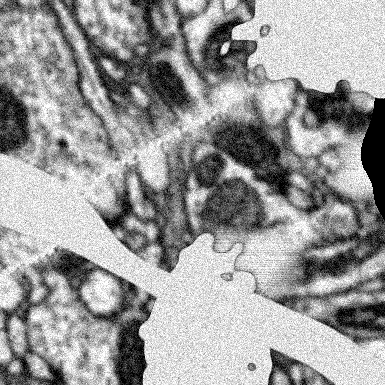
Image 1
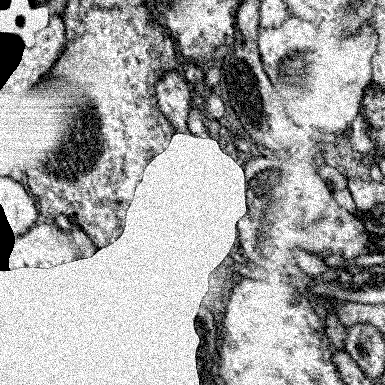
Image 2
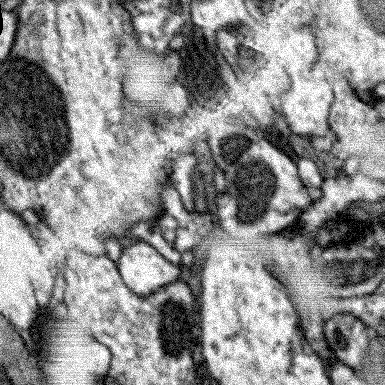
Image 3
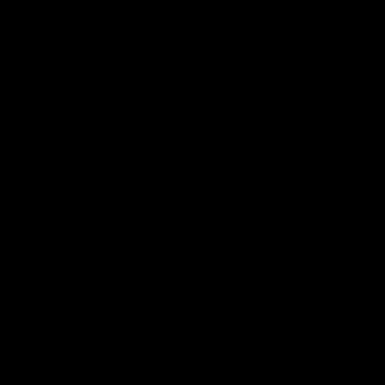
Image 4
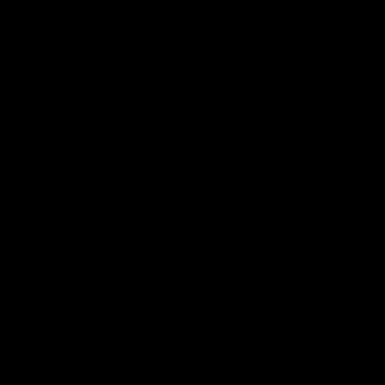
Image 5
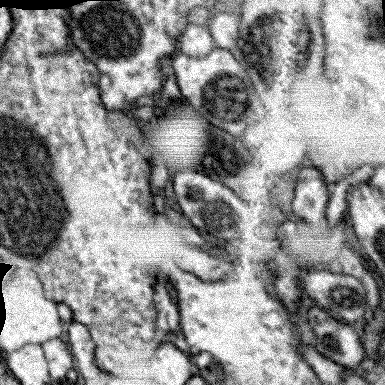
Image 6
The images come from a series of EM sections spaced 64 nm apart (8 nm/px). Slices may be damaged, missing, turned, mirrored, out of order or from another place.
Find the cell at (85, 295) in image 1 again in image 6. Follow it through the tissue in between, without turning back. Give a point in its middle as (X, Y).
(170, 368)

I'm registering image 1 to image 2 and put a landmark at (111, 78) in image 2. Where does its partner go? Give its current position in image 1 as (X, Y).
(39, 76)

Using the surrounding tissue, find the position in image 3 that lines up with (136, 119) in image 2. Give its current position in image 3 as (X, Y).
(97, 106)

